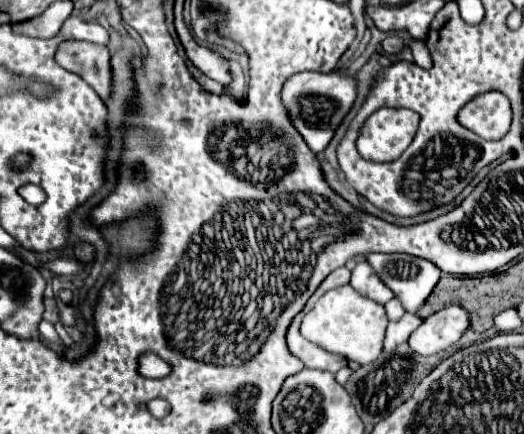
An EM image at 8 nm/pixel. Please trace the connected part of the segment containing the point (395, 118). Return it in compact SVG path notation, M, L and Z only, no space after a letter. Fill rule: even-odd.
M383 107L367 117L357 137L357 151L367 161L385 163L397 159L413 141L419 115L411 109Z

